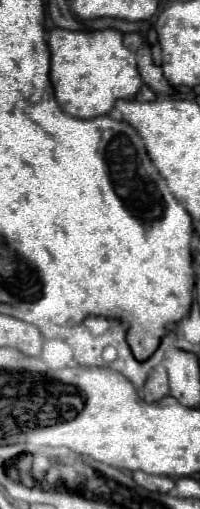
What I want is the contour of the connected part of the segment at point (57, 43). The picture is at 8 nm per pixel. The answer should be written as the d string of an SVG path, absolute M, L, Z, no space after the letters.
M55 28L48 37L50 80L55 90L55 100L63 112L75 118L95 118L109 114L117 100L135 98L143 80L137 70L135 54L125 46L119 30L71 32Z

